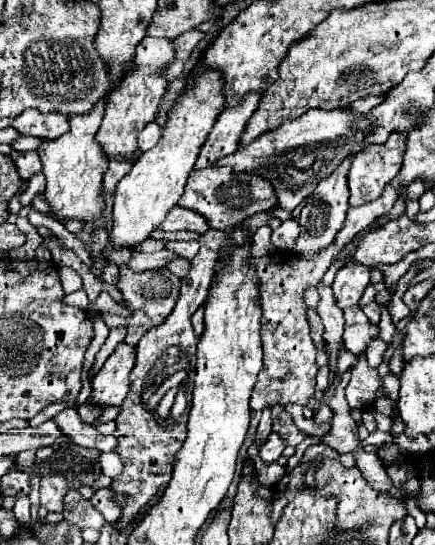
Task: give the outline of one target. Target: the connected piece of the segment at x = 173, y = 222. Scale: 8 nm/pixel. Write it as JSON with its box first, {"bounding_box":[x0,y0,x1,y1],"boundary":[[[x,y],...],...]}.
{"bounding_box":[158,205,208,233],"boundary":[[[180,205],[172,207],[166,215],[166,219],[158,225],[158,229],[162,231],[196,231],[196,233],[204,233],[208,231],[208,225],[204,223],[204,219],[200,219],[200,215],[196,215],[196,211],[188,211],[182,209]]]}

